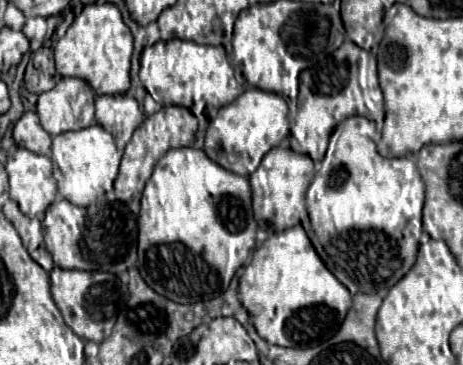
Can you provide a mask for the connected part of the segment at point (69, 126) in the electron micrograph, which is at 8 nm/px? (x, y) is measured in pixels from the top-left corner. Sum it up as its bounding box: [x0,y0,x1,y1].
[38,78,94,136]

